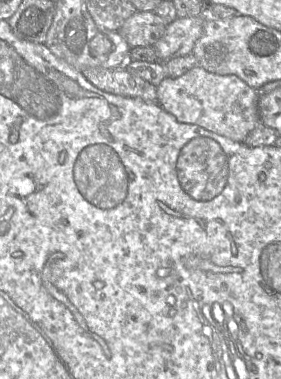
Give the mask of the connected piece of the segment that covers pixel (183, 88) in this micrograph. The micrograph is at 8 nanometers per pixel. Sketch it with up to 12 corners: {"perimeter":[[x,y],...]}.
{"perimeter":[[197,65],[156,88],[177,121],[243,142],[259,92]]}

